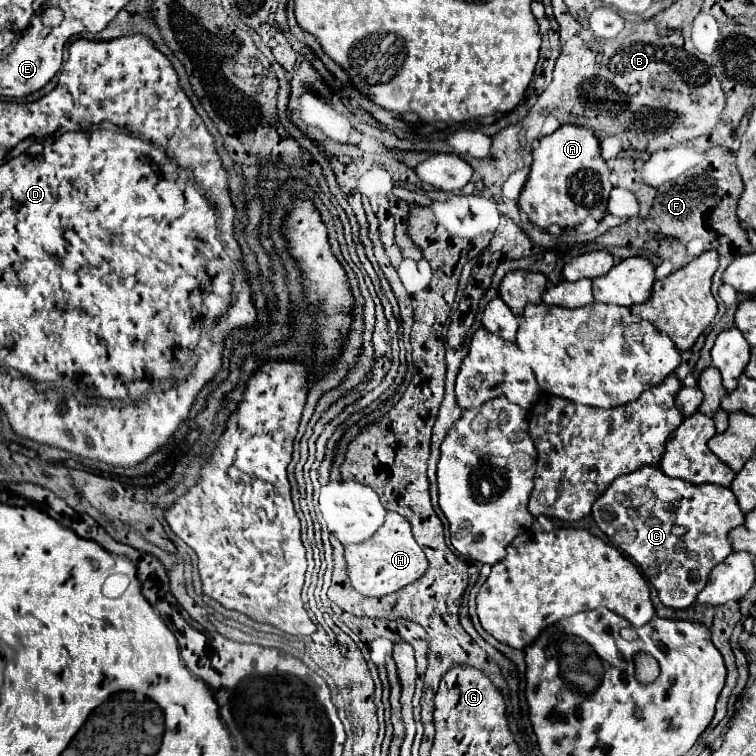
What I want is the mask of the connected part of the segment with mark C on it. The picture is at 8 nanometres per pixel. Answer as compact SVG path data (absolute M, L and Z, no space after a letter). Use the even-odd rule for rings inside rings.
M642 467L626 477L618 477L592 507L594 521L608 535L614 547L638 563L644 577L656 587L660 601L672 609L688 609L696 595L706 587L710 571L730 553L728 533L744 523L744 513L734 501L734 493L720 485L692 485L684 479L666 477L658 467Z

